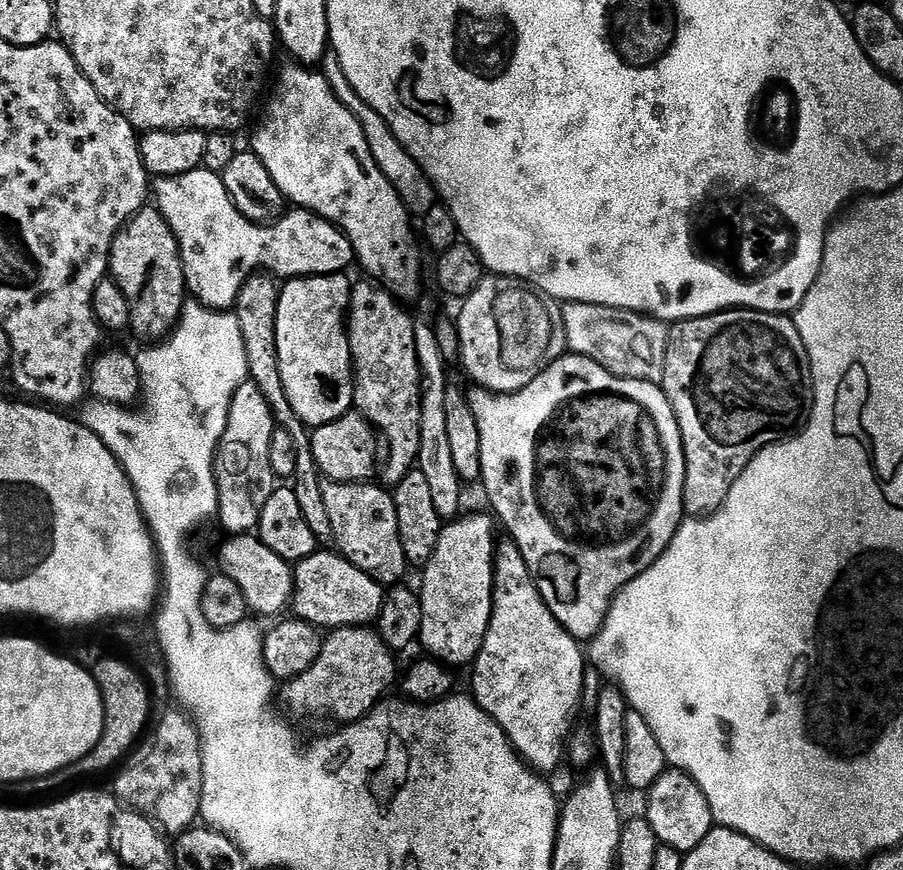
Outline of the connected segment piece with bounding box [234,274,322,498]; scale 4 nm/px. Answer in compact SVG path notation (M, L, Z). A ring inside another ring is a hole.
M258 274L248 276L240 287L240 293L234 305L238 326L242 330L242 338L244 339L244 364L246 369L248 368L247 375L258 386L258 390L262 390L262 398L266 398L277 425L284 428L286 434L290 434L290 438L294 438L294 450L296 451L294 487L296 495L301 498L307 498L307 496L316 498L320 494L322 477L314 462L310 429L302 422L302 418L298 418L298 414L294 414L294 406L290 406L290 398L286 398L286 390L282 386L282 370L278 370L276 315L278 314L281 285L271 275L268 276L258 276Z

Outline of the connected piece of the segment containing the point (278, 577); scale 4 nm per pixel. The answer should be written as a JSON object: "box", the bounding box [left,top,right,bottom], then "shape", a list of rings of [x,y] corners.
{"box":[220,534,294,616],"shape":[[[236,534],[228,538],[220,548],[220,560],[224,563],[223,571],[226,575],[242,586],[242,594],[246,594],[246,602],[253,613],[272,616],[284,607],[289,607],[294,587],[293,565],[274,554],[270,546],[262,543],[259,535]]]}

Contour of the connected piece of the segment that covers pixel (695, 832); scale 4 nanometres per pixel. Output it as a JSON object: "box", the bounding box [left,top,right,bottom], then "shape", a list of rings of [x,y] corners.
{"box":[646,770,714,854],"shape":[[[666,770],[654,782],[646,793],[648,799],[647,827],[656,836],[660,844],[670,846],[681,854],[692,852],[710,834],[714,826],[710,802],[706,802],[706,794],[692,781],[687,772]]]}

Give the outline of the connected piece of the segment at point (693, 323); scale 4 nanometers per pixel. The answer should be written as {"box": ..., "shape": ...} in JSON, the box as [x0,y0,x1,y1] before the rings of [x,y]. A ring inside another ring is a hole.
{"box":[662,308,812,518],"shape":[[[729,308],[726,312],[715,312],[713,316],[699,316],[689,320],[675,321],[668,328],[668,345],[666,346],[662,387],[674,414],[678,418],[678,430],[682,434],[682,446],[686,458],[684,511],[692,518],[710,516],[719,510],[726,502],[734,482],[740,477],[742,470],[746,470],[746,466],[753,460],[757,452],[765,448],[766,445],[775,444],[777,440],[787,437],[812,411],[812,371],[806,354],[806,346],[802,346],[802,334],[798,334],[798,326],[791,315],[778,312],[756,312],[753,308]]]}

